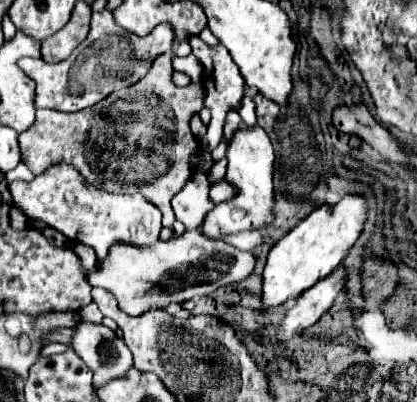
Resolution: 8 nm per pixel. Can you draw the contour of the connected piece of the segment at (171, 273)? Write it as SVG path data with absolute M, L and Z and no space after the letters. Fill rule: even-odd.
M201 230L185 232L183 236L177 236L169 242L159 242L155 246L117 244L111 248L109 256L101 262L99 270L95 270L97 256L93 248L85 244L75 244L75 252L83 260L83 266L89 276L89 284L111 290L117 296L119 306L123 306L129 316L139 316L149 308L167 306L171 302L177 302L181 290L185 290L185 300L191 300L197 296L213 294L215 290L223 286L243 282L253 274L255 262L257 262L253 252L239 250L221 240L211 240ZM187 270L199 270L201 272L199 282L189 284L187 280L175 276L177 272L183 274Z

